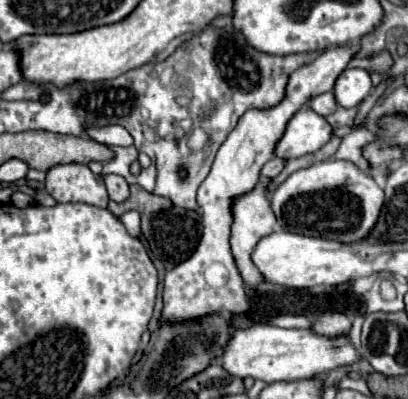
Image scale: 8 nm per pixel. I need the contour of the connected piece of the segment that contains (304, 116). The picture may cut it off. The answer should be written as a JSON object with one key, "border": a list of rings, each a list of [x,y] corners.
{"border":[[[296,111],[288,121],[284,135],[274,147],[274,155],[280,159],[294,159],[306,153],[318,151],[332,137],[332,127],[324,117],[314,111]]]}

